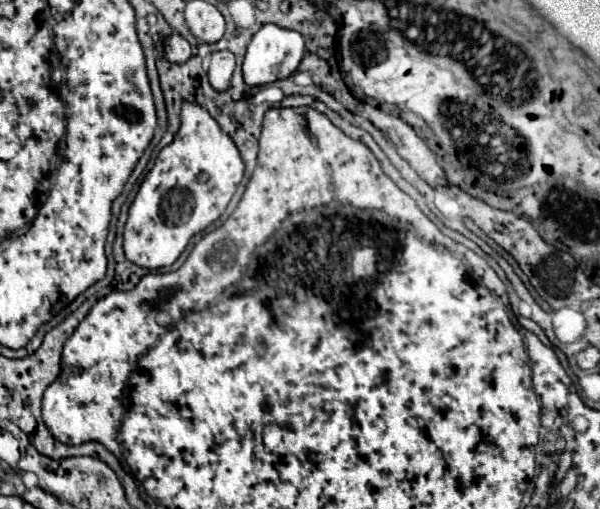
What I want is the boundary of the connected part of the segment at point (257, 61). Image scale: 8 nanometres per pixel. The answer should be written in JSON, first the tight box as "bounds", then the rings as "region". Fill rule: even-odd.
{"bounds":[244,24,304,86],"region":[[[264,24],[250,40],[244,56],[244,82],[248,86],[264,86],[274,80],[288,78],[296,72],[304,56],[304,38],[296,30],[286,30],[276,24]]]}

